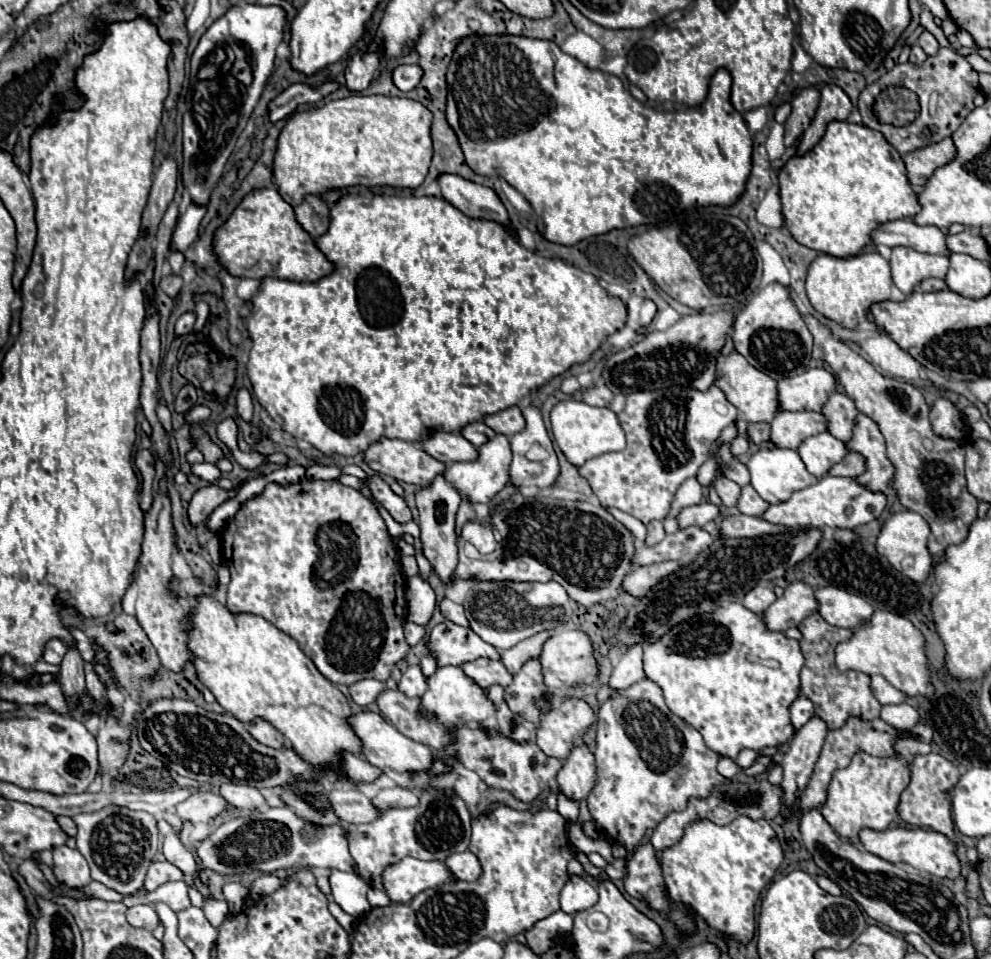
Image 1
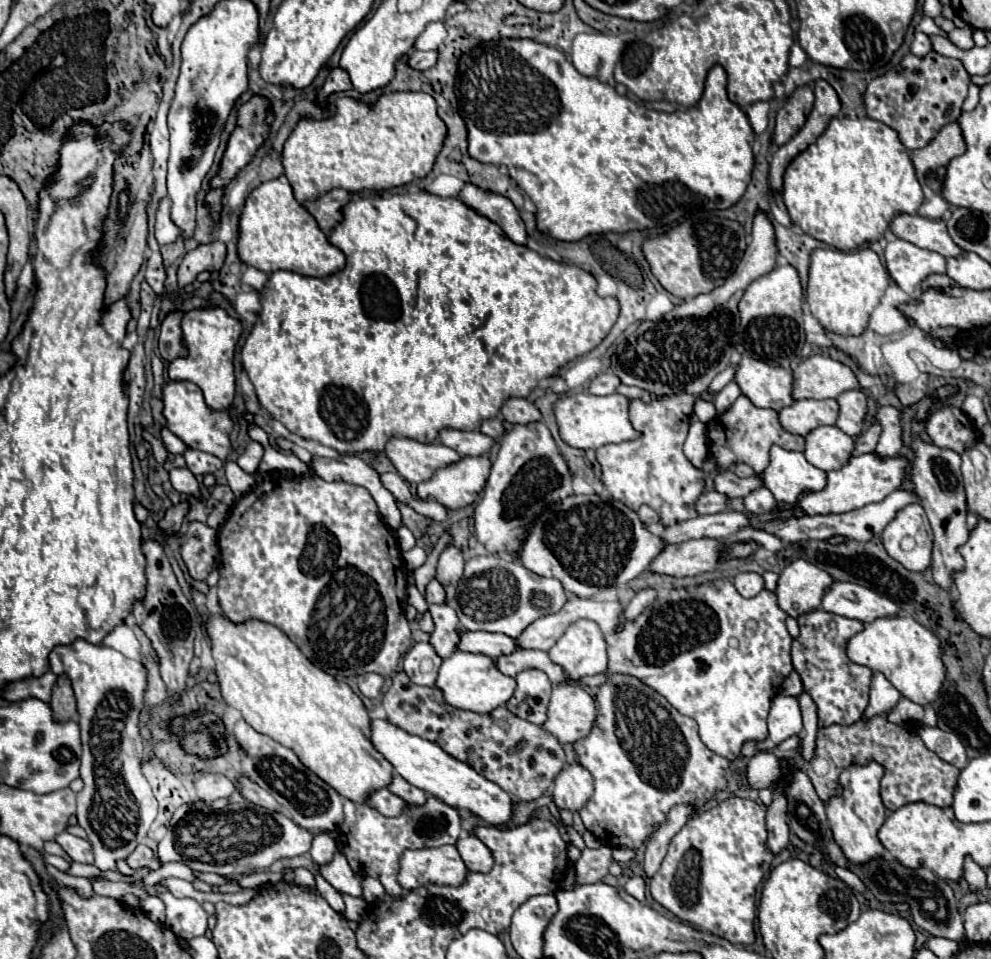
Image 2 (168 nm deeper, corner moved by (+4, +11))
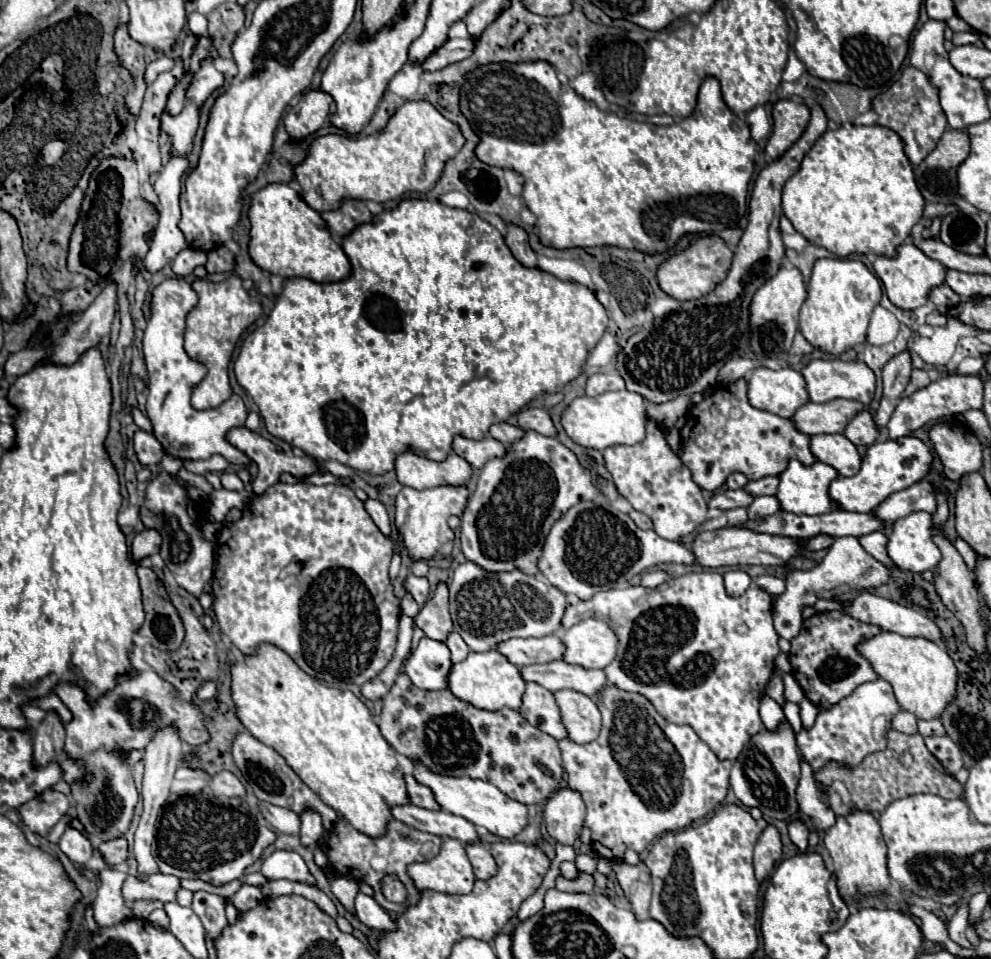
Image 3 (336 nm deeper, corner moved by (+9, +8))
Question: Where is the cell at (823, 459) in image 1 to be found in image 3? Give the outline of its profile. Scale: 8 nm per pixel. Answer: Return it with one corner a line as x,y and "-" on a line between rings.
844,434
812,436
810,450
816,460
832,466
840,476
852,476
860,470
860,454

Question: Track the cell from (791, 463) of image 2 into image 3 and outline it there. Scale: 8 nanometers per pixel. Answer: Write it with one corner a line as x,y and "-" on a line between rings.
790,460
786,470
778,474
778,494
782,510
794,514
826,514
836,506
828,496
828,486
836,478
832,466
814,462
804,466
798,460

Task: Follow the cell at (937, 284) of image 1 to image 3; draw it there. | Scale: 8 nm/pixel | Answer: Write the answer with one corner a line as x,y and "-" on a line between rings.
942,284
942,286
932,288
932,292
930,292
930,300
936,304
938,310
944,310
944,312
946,312
948,306
956,306
962,298
960,298
950,286

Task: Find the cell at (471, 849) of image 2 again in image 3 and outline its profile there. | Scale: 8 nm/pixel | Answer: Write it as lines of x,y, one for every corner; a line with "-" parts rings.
466,844
464,846
468,858
470,858
470,864
474,868
474,876
480,878
480,880
488,880
490,876
496,874
496,862
490,854
490,850
482,844

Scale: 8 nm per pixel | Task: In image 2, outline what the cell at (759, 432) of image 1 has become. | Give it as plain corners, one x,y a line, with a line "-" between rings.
739,395
735,403
721,415
715,417
707,425
707,445
709,455
715,459
715,465
719,471
729,469
731,465
745,463
753,467
753,471
765,471
765,463
769,463
769,447
779,445
789,451
803,451
805,439
801,435
793,435
785,431
779,423
779,415
773,409
759,409
755,407
745,395

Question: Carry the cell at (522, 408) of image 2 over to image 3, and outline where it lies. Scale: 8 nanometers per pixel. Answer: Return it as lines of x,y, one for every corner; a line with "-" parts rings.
522,408
518,412
518,426
522,430
534,430
544,436
556,436
556,428
550,414
544,408

